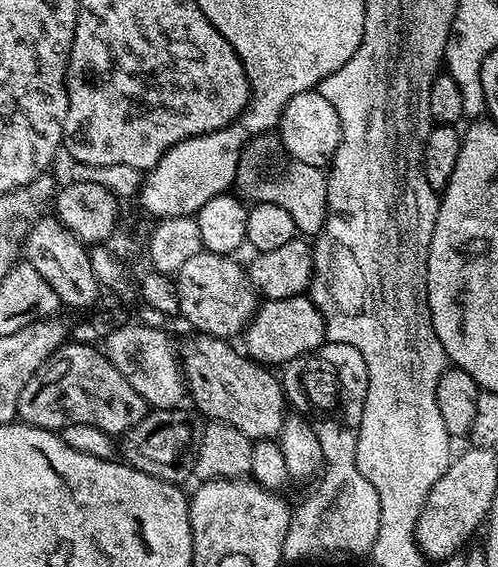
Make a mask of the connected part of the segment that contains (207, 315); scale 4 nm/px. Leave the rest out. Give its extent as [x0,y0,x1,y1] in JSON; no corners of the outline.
[178,252,260,339]

